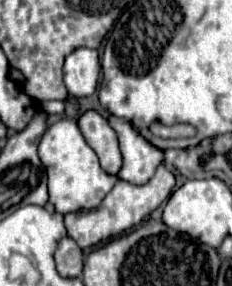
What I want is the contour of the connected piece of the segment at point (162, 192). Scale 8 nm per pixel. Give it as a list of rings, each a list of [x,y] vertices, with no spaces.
[[[160,165],[154,173],[154,177],[144,183],[144,185],[132,185],[128,181],[122,181],[118,179],[114,189],[106,195],[106,199],[96,207],[96,209],[90,209],[90,211],[78,211],[78,213],[68,213],[64,215],[64,221],[66,221],[66,229],[68,229],[68,235],[82,247],[92,247],[92,245],[98,245],[100,241],[108,239],[108,237],[116,237],[128,229],[132,229],[134,225],[138,225],[142,219],[146,219],[160,203],[164,203],[172,189],[176,185],[176,177],[174,173]]]

